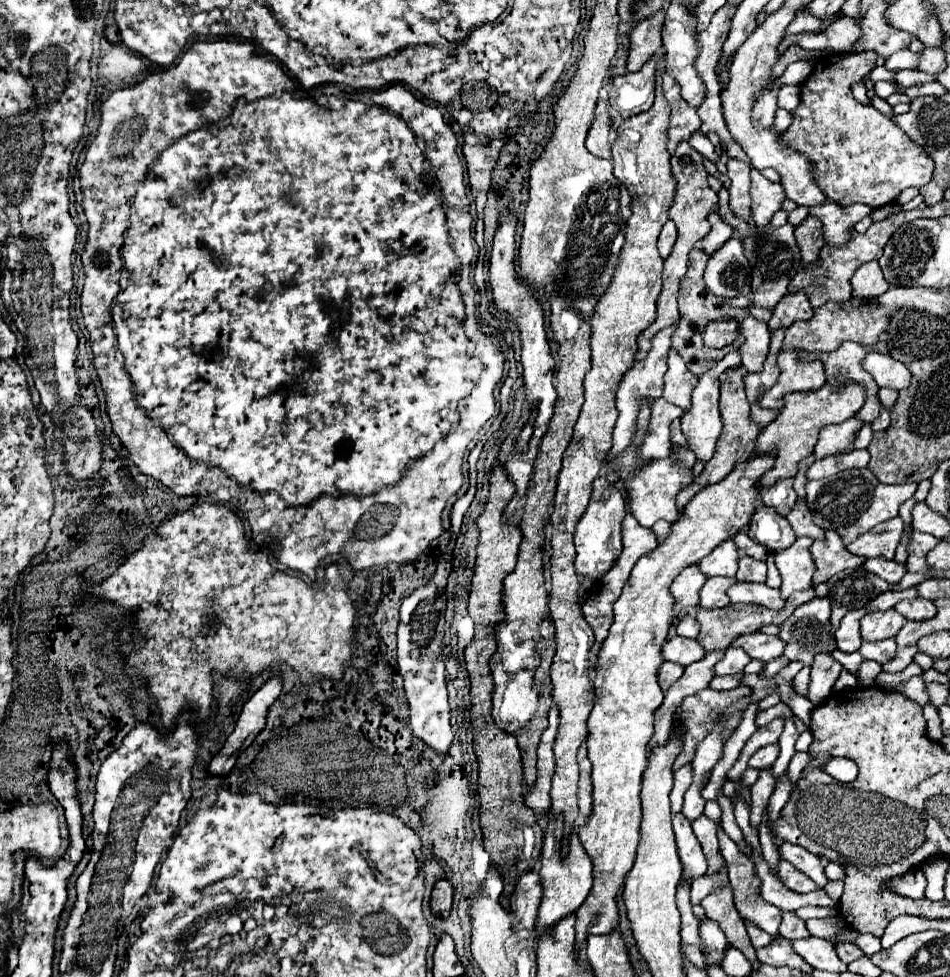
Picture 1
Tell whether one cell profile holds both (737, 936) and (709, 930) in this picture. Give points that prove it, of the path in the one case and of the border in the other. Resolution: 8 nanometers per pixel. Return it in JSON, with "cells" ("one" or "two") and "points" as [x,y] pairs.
{"cells":"two","points":[[701,904],[703,909],[705,909],[705,915],[719,924],[727,938],[728,944]]}

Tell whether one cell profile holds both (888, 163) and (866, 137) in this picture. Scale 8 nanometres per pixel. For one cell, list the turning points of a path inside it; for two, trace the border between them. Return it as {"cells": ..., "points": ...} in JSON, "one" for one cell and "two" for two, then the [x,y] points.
{"cells":"one","points":[[884,145]]}

